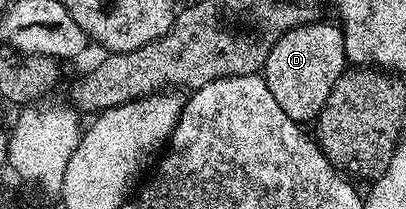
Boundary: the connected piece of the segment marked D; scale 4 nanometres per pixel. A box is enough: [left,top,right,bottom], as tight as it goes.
[264,23,348,122]

